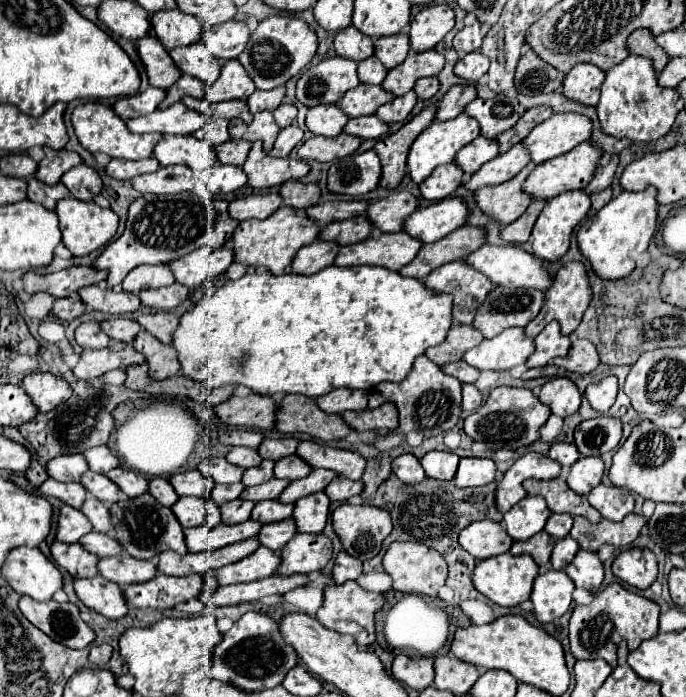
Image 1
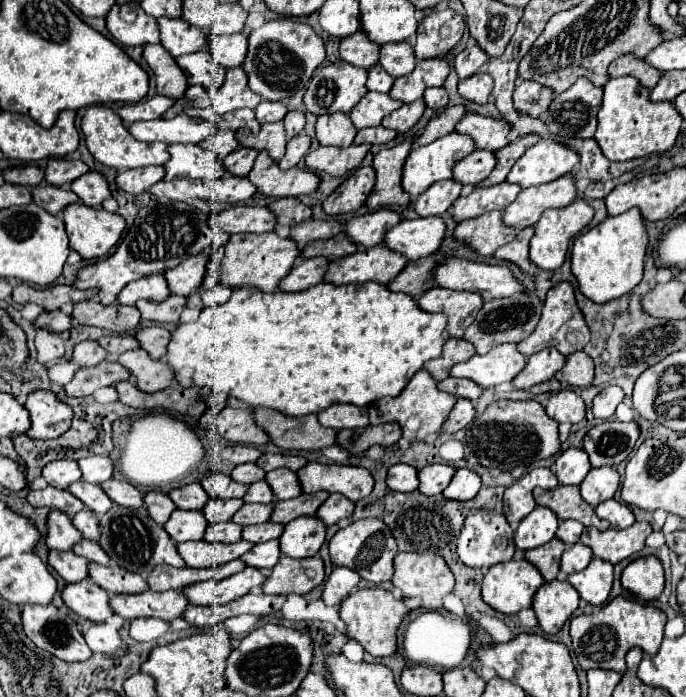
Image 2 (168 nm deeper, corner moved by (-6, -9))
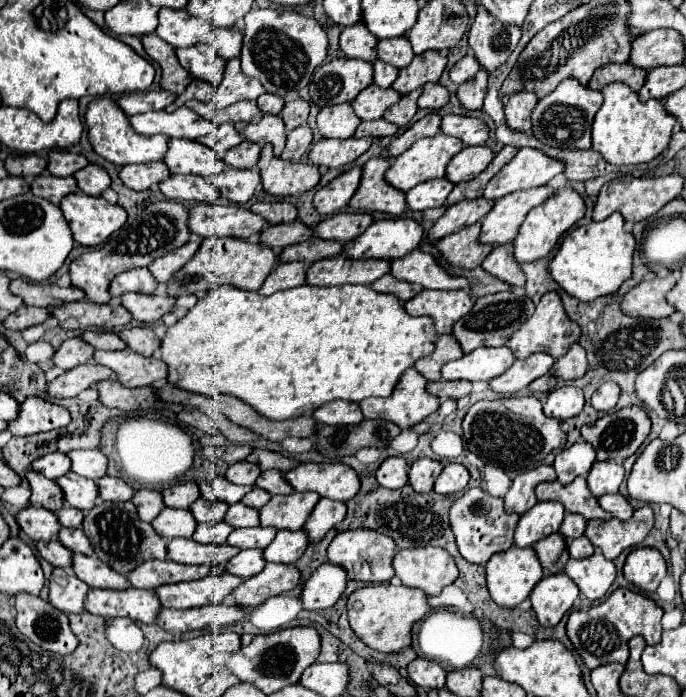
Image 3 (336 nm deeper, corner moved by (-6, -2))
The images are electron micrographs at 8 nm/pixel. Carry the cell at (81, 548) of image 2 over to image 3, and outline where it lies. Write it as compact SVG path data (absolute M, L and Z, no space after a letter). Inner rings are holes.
M62 528L60 534L58 534L58 540L66 548L70 548L74 554L86 554L86 556L94 554L90 540L88 540L88 536L84 534L82 528Z

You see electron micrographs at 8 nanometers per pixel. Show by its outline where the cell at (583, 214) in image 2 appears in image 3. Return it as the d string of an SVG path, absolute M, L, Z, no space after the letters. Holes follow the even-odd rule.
M572 188L556 190L554 196L550 196L544 204L540 204L528 212L524 224L520 226L518 236L514 238L516 260L522 264L522 262L536 262L540 258L546 258L556 248L560 236L566 230L570 230L584 214L586 214L586 204L576 190L572 190Z

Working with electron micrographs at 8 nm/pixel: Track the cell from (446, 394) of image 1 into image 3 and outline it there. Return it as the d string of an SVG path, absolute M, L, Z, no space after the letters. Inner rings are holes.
M408 368L390 398L368 398L360 408L366 418L384 418L400 428L412 428L440 406L440 398L426 392L426 384L428 380L416 368Z

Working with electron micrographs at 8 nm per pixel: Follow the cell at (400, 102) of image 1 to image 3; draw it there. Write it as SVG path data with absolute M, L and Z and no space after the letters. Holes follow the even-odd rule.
M422 88L410 92L410 94L404 94L398 104L394 104L392 108L388 108L384 112L384 120L392 122L392 124L398 124L398 126L410 124L410 120L414 118L414 114L418 110L418 104L416 102L418 102L420 94L422 94Z

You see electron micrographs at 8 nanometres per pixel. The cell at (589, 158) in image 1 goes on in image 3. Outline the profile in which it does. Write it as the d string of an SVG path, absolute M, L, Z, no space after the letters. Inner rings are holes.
M546 184L540 188L528 188L524 192L514 192L496 200L490 214L486 214L486 218L482 220L480 242L488 242L488 244L512 242L526 214L534 206L548 200L548 196L552 194L554 194L554 188Z

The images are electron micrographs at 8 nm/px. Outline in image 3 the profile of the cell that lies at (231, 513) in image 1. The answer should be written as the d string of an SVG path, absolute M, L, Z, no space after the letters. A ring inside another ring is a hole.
M216 522L216 524L198 524L196 532L194 532L194 540L196 542L204 542L204 544L224 544L228 534L234 528L226 522Z

